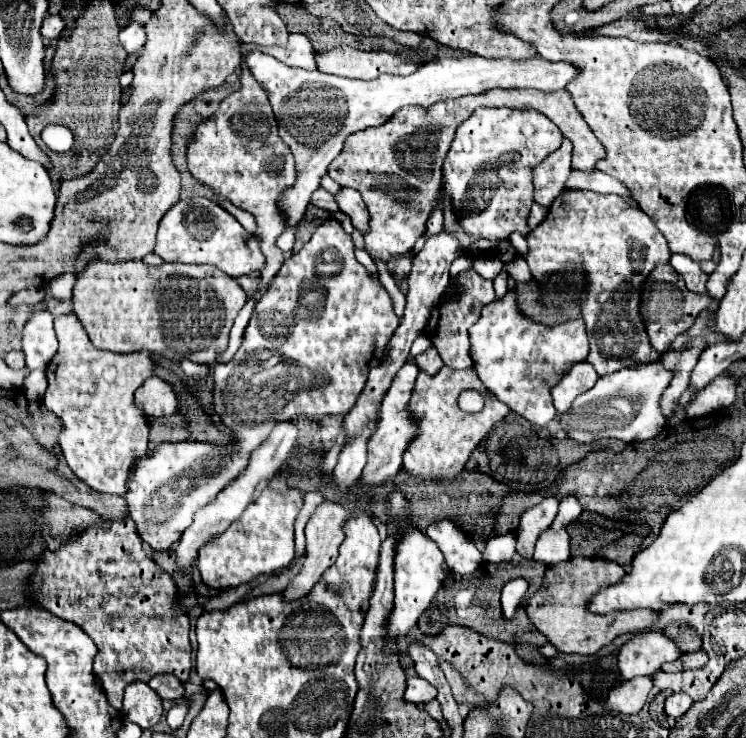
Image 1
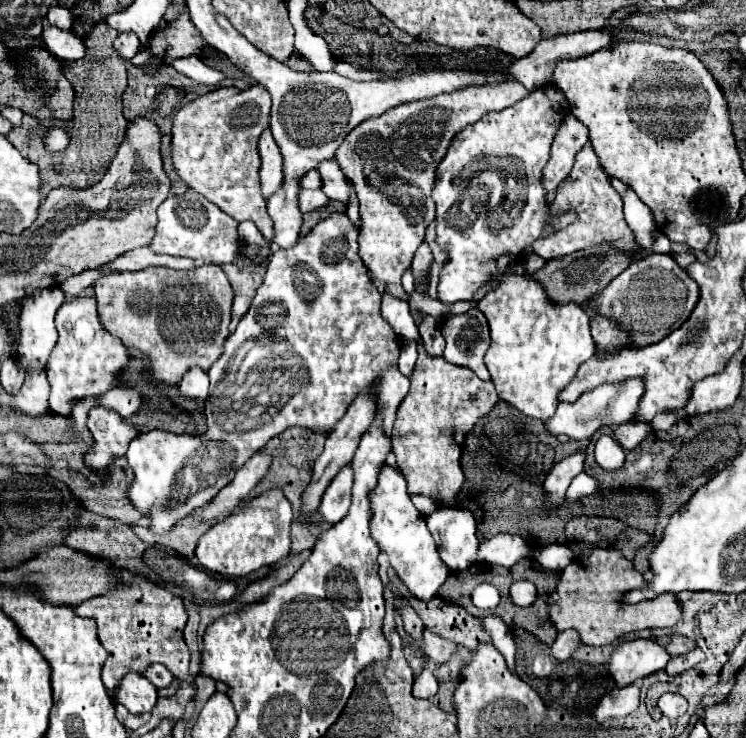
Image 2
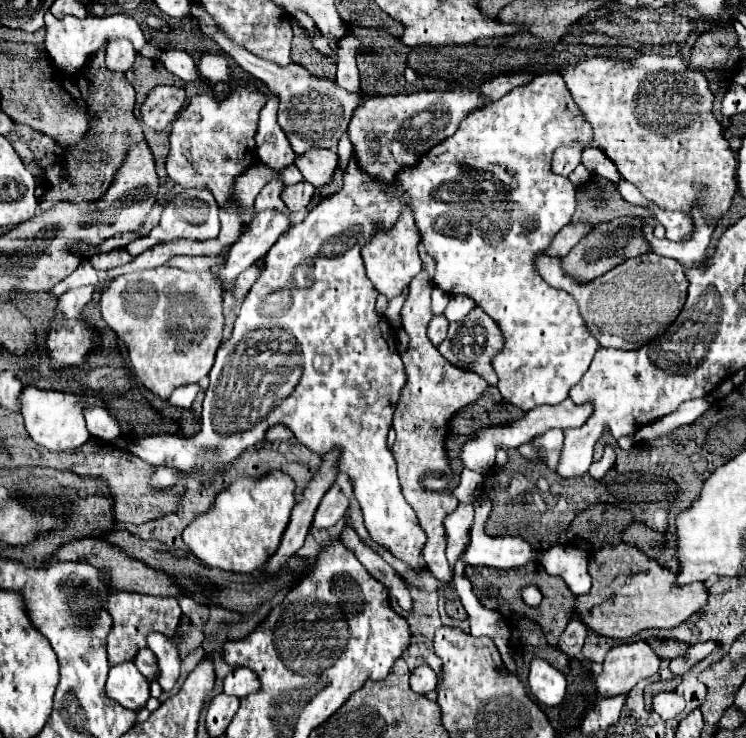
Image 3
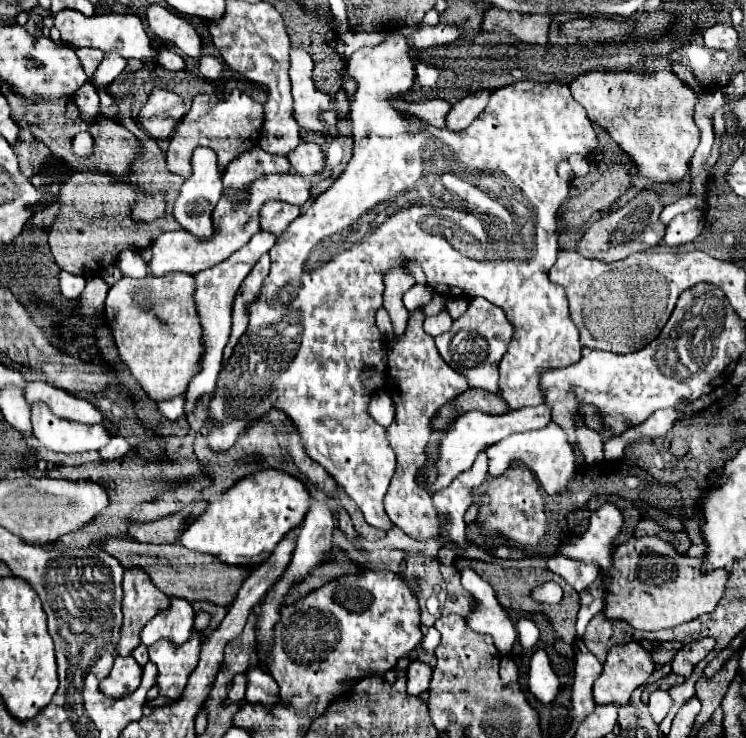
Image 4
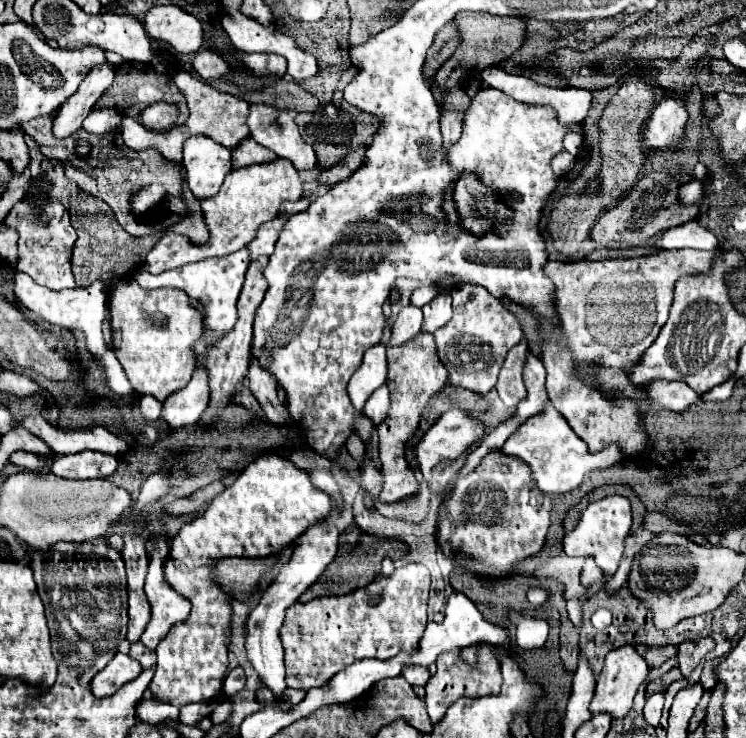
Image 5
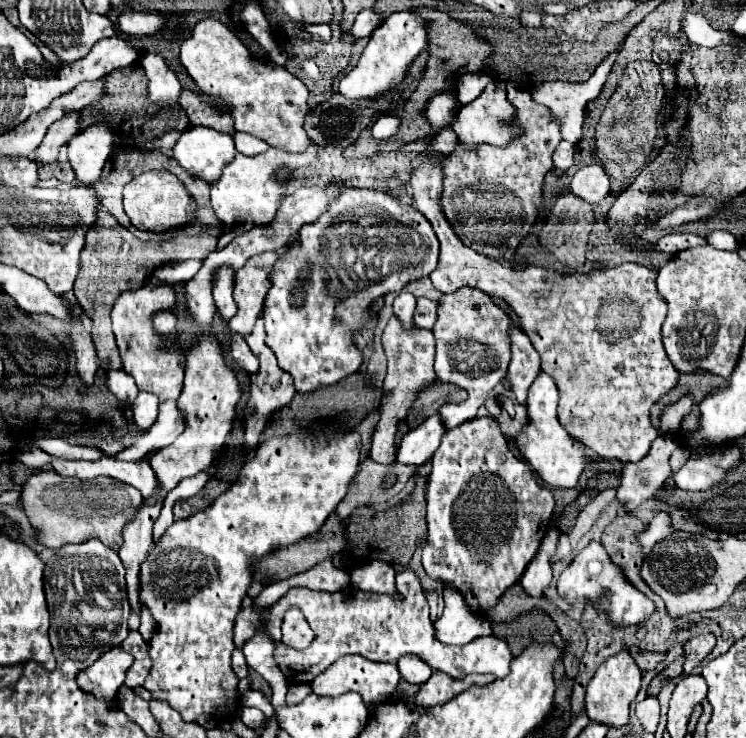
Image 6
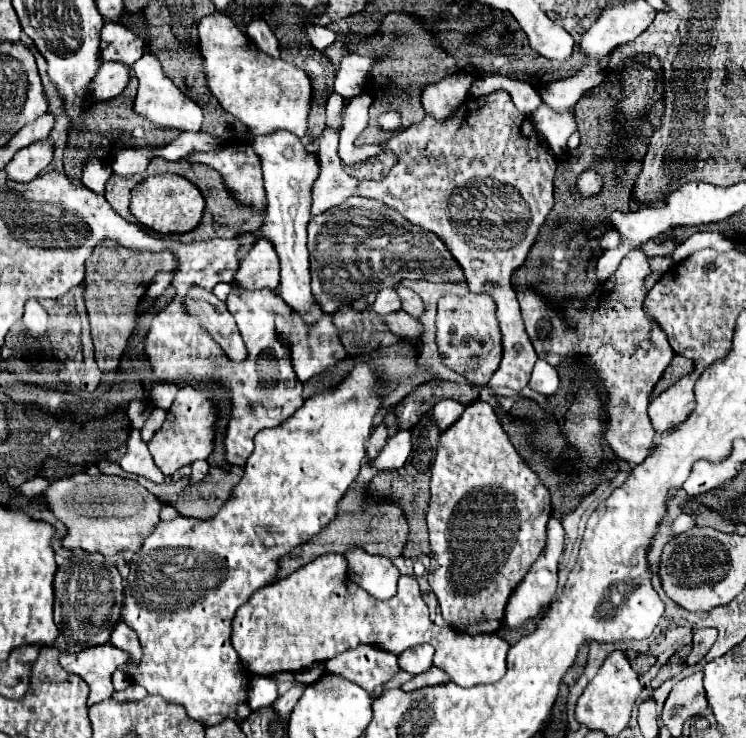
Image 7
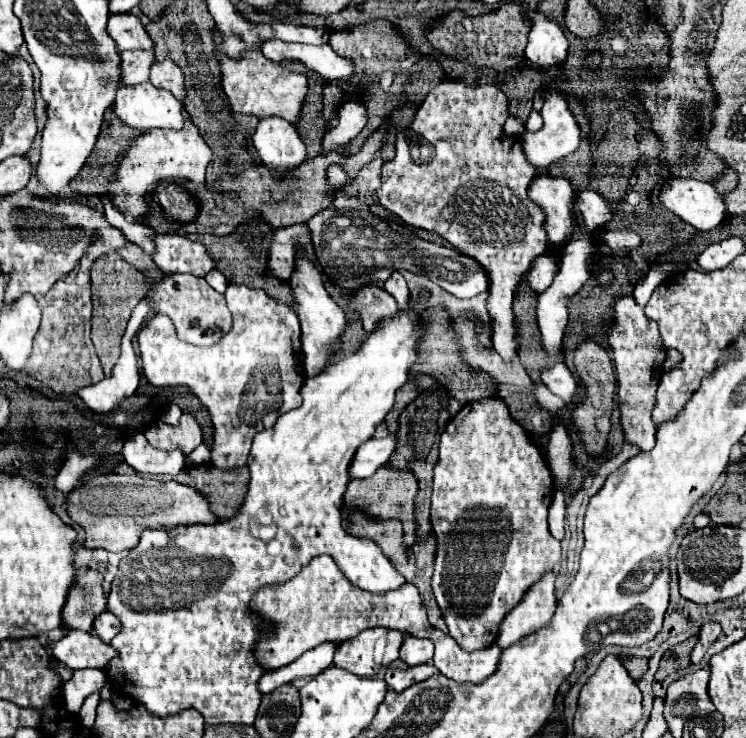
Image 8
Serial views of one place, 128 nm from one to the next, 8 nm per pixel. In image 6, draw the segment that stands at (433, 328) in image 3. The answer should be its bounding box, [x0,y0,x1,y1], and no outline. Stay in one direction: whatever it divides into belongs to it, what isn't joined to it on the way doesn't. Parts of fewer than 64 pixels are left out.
[414,298,438,330]

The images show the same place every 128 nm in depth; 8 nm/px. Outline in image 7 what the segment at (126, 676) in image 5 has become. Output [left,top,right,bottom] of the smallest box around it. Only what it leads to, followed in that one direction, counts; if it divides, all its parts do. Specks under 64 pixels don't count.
[60,644,130,706]

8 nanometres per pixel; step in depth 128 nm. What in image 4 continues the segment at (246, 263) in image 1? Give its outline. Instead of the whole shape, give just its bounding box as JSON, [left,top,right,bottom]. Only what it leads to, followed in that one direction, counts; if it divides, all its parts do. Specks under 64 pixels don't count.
[116,146,222,278]

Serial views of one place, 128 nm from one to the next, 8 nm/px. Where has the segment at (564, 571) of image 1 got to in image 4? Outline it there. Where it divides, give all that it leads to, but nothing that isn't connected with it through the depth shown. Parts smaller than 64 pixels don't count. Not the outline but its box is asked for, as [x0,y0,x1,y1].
[606,536,730,632]

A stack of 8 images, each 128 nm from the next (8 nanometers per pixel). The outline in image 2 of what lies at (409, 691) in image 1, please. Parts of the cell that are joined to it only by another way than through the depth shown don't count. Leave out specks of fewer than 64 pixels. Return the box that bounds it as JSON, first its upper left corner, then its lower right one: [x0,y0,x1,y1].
[412,668,438,698]

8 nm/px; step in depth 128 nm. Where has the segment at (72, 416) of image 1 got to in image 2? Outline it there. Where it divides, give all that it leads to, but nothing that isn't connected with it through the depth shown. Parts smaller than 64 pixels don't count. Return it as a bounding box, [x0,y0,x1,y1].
[46,296,138,474]

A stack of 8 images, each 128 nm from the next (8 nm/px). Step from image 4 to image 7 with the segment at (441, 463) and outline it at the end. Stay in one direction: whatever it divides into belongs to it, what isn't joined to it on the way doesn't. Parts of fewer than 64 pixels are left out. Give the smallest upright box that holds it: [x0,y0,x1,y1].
[368,430,412,470]

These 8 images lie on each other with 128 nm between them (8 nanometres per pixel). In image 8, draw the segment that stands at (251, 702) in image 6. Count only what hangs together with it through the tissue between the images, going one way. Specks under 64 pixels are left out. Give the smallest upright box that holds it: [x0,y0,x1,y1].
[260,642,338,694]

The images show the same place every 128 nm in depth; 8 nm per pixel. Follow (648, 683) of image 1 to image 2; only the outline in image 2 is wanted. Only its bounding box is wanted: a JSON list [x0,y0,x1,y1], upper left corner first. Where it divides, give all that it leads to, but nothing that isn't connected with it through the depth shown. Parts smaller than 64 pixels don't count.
[592,684,640,722]

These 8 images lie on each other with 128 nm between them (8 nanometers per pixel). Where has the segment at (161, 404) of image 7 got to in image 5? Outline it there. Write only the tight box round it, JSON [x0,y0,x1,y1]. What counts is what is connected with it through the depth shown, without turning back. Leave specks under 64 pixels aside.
[110,280,202,402]

